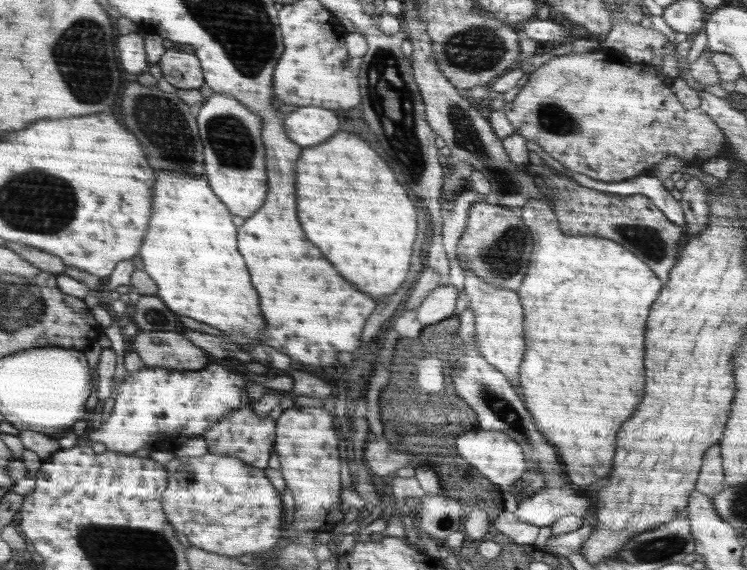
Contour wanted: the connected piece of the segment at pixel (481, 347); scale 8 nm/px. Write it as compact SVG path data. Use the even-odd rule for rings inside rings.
M464 270L465 284L464 290L470 298L469 308L474 312L474 340L476 340L476 350L484 356L484 360L500 370L508 382L518 380L520 362L524 354L524 338L522 338L522 306L518 300L518 294L508 288L496 288L496 286L480 281L474 272Z

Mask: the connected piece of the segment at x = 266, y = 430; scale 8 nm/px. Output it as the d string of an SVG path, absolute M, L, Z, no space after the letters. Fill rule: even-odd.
M252 405L240 406L224 415L220 422L208 427L204 431L204 442L208 446L208 452L212 454L230 454L232 457L238 457L242 462L252 462L252 466L260 466L264 469L274 450L274 420L270 415L266 418L256 415Z

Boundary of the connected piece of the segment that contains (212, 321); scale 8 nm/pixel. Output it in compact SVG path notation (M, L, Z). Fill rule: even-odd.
M170 170L156 172L156 186L152 188L152 226L148 226L148 234L144 234L140 260L144 272L156 284L162 302L178 316L188 316L220 330L256 334L258 338L258 332L264 326L258 294L250 284L242 254L236 250L236 226L232 224L232 214L210 185L205 176L188 176Z

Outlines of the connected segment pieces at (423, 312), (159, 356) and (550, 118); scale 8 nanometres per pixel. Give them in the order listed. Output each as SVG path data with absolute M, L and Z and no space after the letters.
M454 286L436 287L416 309L423 327L440 322L454 314L458 290Z
M140 331L130 346L146 367L170 370L200 370L210 362L210 357L179 332Z
M570 53L548 60L526 76L522 89L502 108L514 133L534 141L550 158L593 180L622 182L652 174L654 165L666 156L678 156L685 162L699 158L731 158L726 135L700 108L686 110L666 84L666 78L652 64L634 64L626 60L596 60L596 53Z

